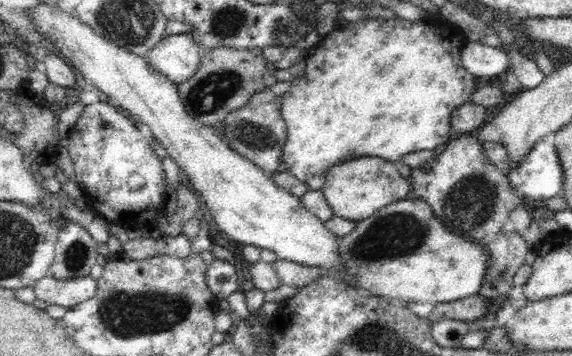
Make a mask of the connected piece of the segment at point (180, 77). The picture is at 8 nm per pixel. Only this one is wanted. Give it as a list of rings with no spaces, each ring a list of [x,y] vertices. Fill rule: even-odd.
[[[188,33],[162,39],[148,52],[147,62],[176,85],[197,72],[204,51]]]

